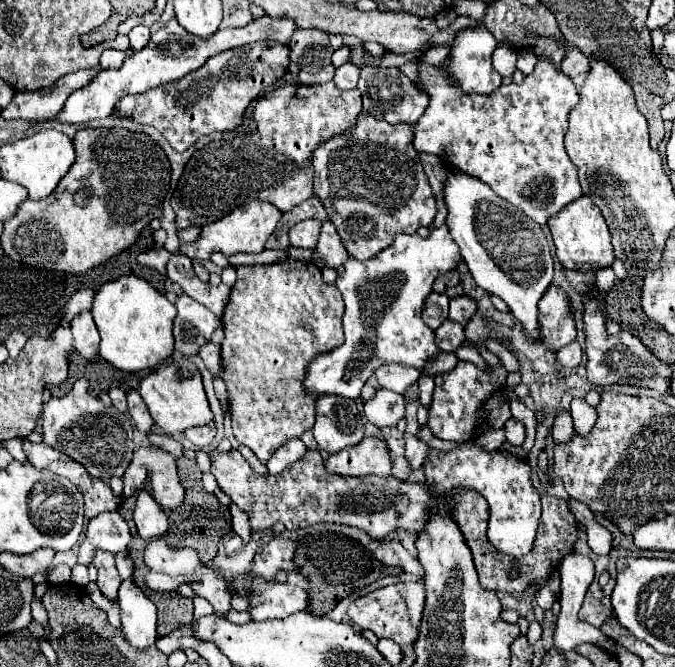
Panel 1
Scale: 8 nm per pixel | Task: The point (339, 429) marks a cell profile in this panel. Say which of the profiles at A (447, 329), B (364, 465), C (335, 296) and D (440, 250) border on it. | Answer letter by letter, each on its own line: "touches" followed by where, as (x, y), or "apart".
A: apart
B: touches (347, 446)
C: touches (315, 413)
D: touches (336, 395)

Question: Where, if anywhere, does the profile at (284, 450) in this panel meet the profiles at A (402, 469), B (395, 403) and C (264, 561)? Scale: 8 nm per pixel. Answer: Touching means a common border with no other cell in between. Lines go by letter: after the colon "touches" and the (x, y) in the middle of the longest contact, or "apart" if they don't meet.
A: apart
B: apart
C: apart

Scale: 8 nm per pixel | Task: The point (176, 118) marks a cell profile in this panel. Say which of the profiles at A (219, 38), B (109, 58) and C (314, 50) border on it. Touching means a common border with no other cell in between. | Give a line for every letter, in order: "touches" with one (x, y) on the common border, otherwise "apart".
A: touches (198, 68)
B: apart
C: touches (289, 52)

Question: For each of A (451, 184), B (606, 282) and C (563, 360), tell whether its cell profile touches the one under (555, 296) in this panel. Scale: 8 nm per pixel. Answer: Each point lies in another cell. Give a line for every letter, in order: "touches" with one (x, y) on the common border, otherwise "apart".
A: touches (537, 313)
B: apart
C: touches (566, 345)

